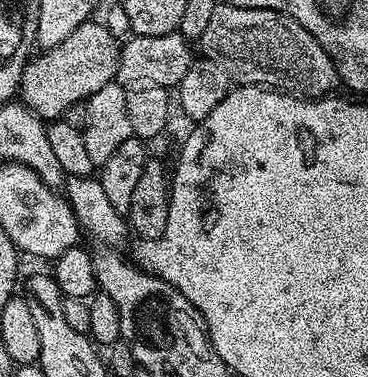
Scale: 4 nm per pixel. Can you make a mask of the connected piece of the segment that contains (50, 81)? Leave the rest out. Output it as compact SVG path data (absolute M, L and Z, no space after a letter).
M90 21L79 25L67 41L42 50L21 69L20 102L38 115L42 121L57 121L64 116L71 105L86 102L103 85L114 82L119 69L121 49L116 39L101 23Z

